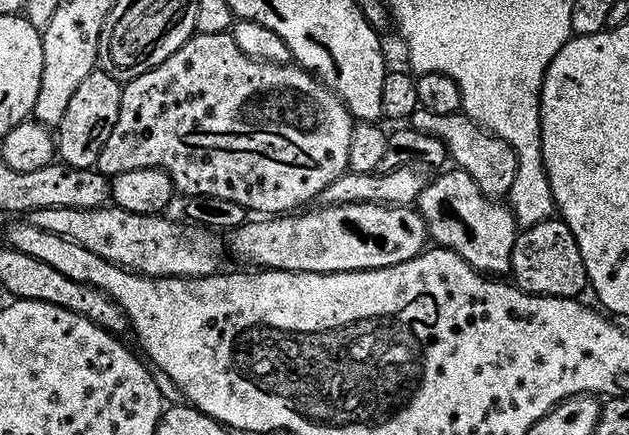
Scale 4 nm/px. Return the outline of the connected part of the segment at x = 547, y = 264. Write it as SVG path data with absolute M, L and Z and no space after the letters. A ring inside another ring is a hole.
M539 223L529 231L523 232L517 238L511 255L511 277L513 276L515 286L523 293L542 295L547 292L546 285L563 285L566 289L574 289L581 281L587 280L586 267L582 256L582 246L576 240L569 224L562 225L546 225L547 223Z

